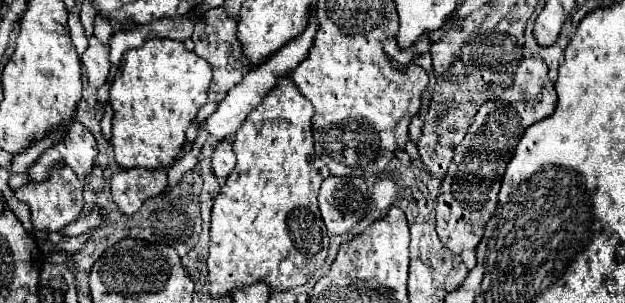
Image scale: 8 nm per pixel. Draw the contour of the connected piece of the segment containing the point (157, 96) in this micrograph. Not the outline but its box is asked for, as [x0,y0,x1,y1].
[109,38,211,170]

